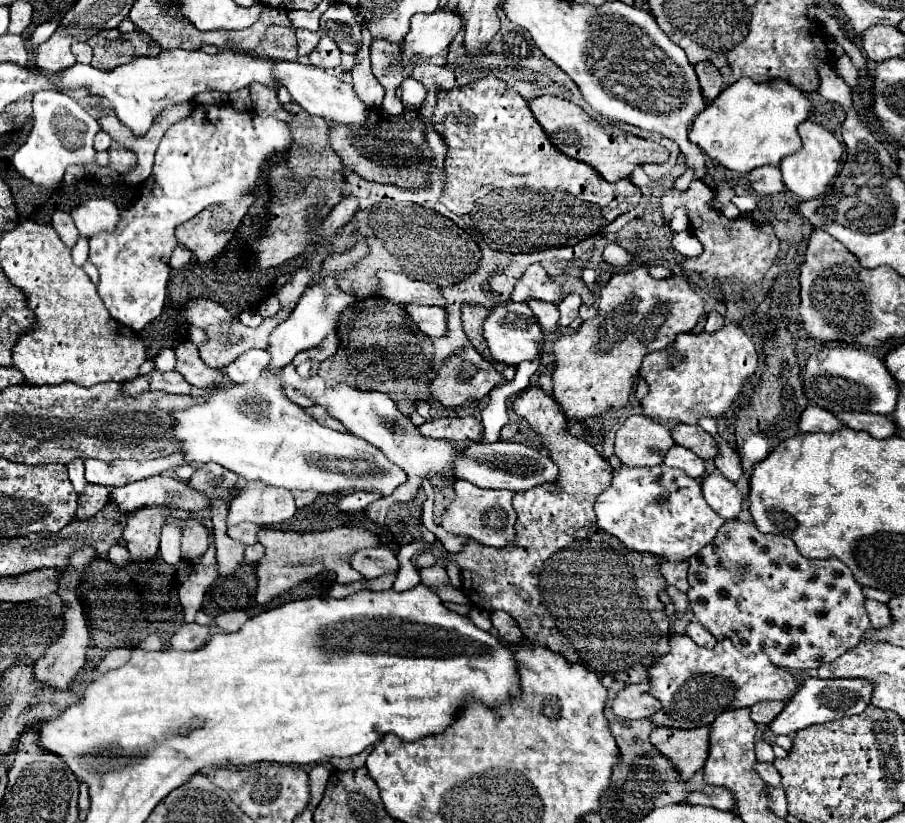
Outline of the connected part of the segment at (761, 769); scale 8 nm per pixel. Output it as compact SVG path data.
M756 763L756 771L760 773L760 777L768 783L768 785L776 785L776 787L782 787L782 779L780 779L780 773L772 767L772 765L766 765L766 763Z

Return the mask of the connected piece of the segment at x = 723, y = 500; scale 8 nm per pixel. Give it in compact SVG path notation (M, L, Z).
M720 471L706 473L702 481L702 493L706 503L724 519L734 521L742 511L742 497L734 483L724 479Z

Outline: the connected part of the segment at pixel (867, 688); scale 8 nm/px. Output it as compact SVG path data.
M806 679L804 685L798 689L796 699L784 707L784 711L768 725L774 737L780 735L794 735L800 729L810 725L828 723L846 715L858 715L870 703L872 685L864 679Z

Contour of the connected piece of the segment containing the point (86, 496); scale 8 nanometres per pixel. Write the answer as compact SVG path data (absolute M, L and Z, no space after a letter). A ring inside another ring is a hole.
M86 485L84 493L78 497L76 517L78 517L80 521L92 519L96 513L100 513L100 511L104 509L104 505L108 503L108 495L110 495L110 489L108 489L108 487Z

